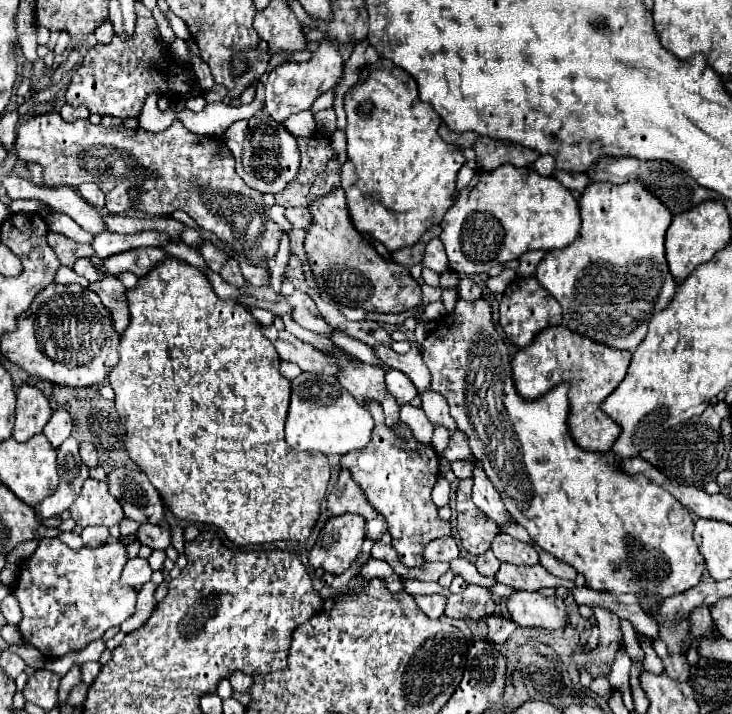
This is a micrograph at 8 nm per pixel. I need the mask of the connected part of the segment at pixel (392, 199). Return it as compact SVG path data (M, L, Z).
M381 59L379 63L375 65L367 65L361 69L361 75L359 75L359 81L345 93L345 99L343 99L343 105L345 105L345 113L347 113L347 163L343 165L341 169L341 187L347 195L347 207L349 207L349 213L351 213L351 219L353 219L353 225L361 231L361 233L369 233L371 237L375 237L377 241L381 241L389 251L397 251L397 249L403 249L403 247L409 247L409 245L415 245L421 235L431 227L431 225L439 225L447 213L447 209L453 205L453 199L451 195L455 193L455 181L457 181L457 171L465 165L465 157L461 153L461 149L457 145L449 145L445 143L439 135L437 135L437 129L439 129L439 117L433 113L433 109L423 103L418 96L417 84L413 81L413 77L393 65L393 61L389 59Z

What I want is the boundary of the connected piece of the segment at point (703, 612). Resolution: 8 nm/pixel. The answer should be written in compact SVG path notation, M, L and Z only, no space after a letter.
M701 605L697 609L693 609L691 613L691 625L693 625L693 633L695 639L701 635L707 635L711 631L711 613L707 605Z

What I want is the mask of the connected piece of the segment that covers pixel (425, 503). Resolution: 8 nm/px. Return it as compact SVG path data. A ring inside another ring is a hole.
M371 401L367 407L375 419L371 443L361 451L349 451L341 459L341 465L353 473L353 479L359 481L369 503L387 519L393 537L391 545L401 563L407 567L421 567L425 563L423 549L433 539L451 535L451 523L439 519L437 505L431 499L439 475L439 457L431 445L417 443L403 423L397 429L389 429L383 421L383 409L379 403Z

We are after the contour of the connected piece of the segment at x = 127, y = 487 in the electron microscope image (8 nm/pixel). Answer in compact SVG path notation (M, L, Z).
M115 469L109 473L109 491L119 499L125 517L137 523L161 523L165 505L159 491L149 483L147 475L131 469Z

